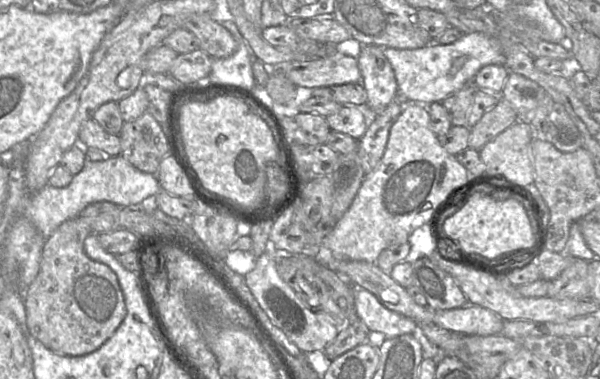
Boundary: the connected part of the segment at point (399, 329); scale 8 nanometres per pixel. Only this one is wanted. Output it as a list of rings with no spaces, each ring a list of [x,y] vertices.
[[[354,288],[353,297],[355,313],[369,331],[382,333],[386,338],[418,333],[413,320],[387,309],[369,291]]]

